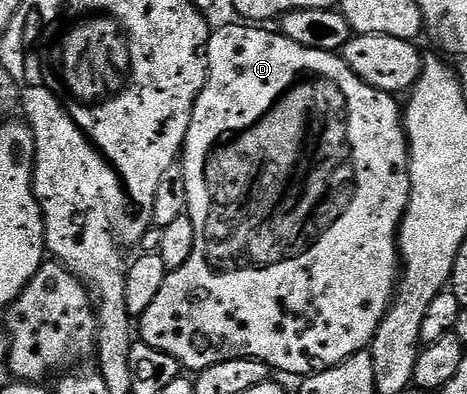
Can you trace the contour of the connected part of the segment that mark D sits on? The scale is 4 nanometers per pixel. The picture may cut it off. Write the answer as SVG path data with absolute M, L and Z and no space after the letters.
M237 23L238 25L222 25L213 30L210 34L210 42L206 45L206 86L196 99L194 110L192 111L192 123L188 129L186 143L182 146L180 154L180 172L182 178L186 180L186 208L188 216L192 219L196 239L194 240L194 250L184 263L184 267L167 272L166 281L160 287L156 299L147 307L141 315L142 324L141 340L147 345L156 347L165 353L171 353L178 361L179 366L186 365L193 371L201 371L212 367L216 363L224 363L232 359L241 357L251 357L257 361L262 361L271 368L279 369L282 373L302 373L309 375L319 369L325 369L332 365L338 365L346 361L352 355L363 352L373 342L376 331L380 323L386 318L386 312L390 309L390 302L394 299L398 278L400 276L400 254L398 252L398 232L402 228L403 218L406 216L406 209L410 203L410 170L408 168L408 142L404 128L404 113L397 105L395 98L388 93L381 93L378 89L373 89L368 83L361 81L351 69L346 66L338 53L325 53L319 49L309 49L300 43L296 43L292 38L283 35L281 32L269 33L269 28L255 27L250 23Z

